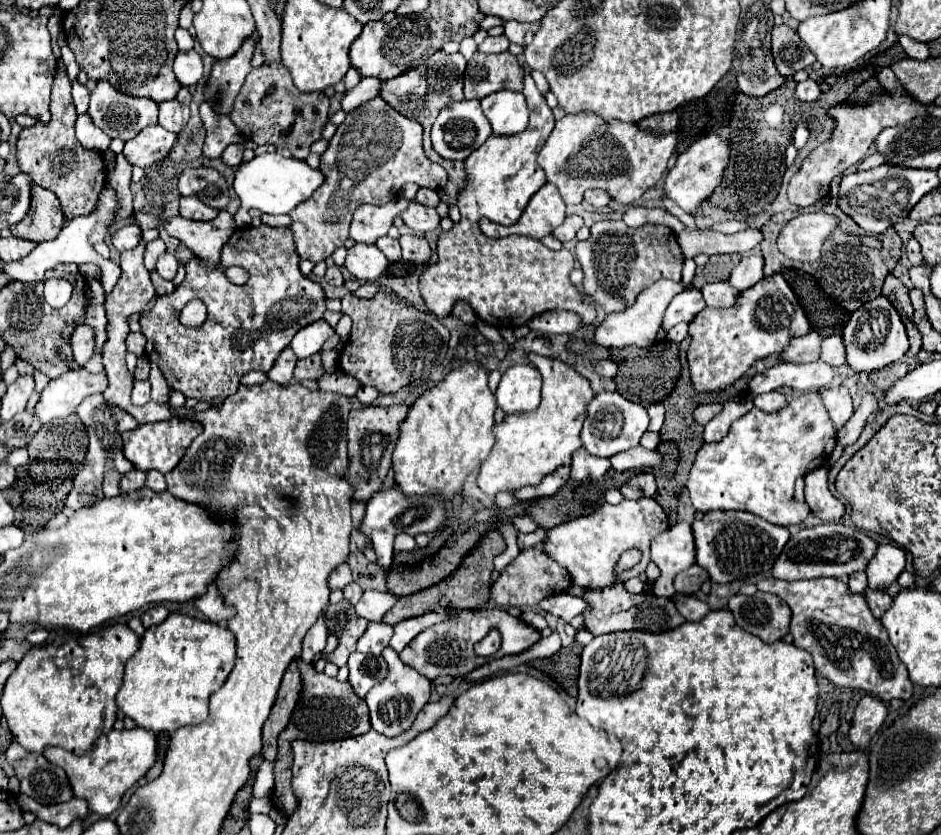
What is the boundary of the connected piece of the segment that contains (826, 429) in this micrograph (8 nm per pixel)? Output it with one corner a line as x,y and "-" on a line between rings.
804,393
776,413
752,409
730,425
730,433
716,445
702,445
688,477
692,505
706,511
748,511
768,523
790,527
810,515
806,503
790,501
794,481
826,465
836,447
836,429
820,405
818,393

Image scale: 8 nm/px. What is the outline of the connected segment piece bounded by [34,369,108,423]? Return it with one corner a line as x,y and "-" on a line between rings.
86,369
68,371
46,385
46,389
40,393
40,401
36,403
34,411
42,423
62,419
72,415
88,395
104,393
106,387
108,377
104,373
94,375

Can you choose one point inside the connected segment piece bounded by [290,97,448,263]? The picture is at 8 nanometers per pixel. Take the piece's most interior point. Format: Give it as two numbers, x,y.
374,152

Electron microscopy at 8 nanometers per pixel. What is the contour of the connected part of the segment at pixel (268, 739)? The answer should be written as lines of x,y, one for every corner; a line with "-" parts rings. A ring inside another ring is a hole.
292,663
282,677
272,713
262,727
262,757
268,761
276,761
276,753
278,753
276,739
288,725
292,709
298,701
298,693
300,693
300,673
296,669
296,663

